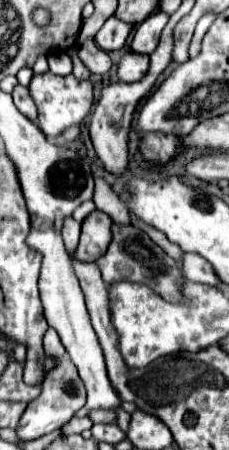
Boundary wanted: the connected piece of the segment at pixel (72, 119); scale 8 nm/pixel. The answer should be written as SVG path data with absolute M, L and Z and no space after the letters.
M51 72L35 74L29 84L29 92L37 104L37 110L39 110L37 120L39 120L39 128L43 130L45 136L59 136L69 126L81 124L93 104L91 80L79 80L73 74L69 74L69 76L55 76Z

